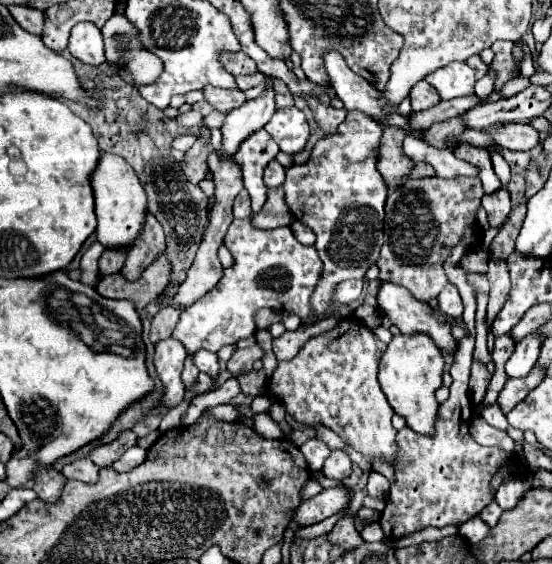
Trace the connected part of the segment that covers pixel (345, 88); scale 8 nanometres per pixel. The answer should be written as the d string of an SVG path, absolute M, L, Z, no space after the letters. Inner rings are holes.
M328 50L328 54L324 54L324 68L332 82L332 90L344 102L346 110L360 110L376 120L386 122L388 126L398 126L410 132L408 118L402 116L396 108L388 108L386 100L380 98L370 82L364 82L364 78L348 70L342 54L336 54L336 50Z

